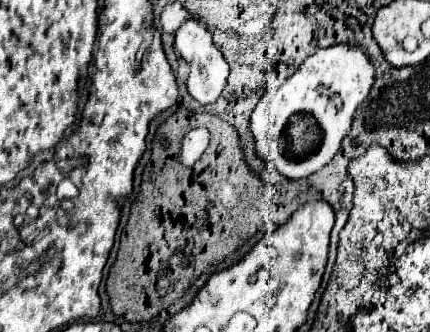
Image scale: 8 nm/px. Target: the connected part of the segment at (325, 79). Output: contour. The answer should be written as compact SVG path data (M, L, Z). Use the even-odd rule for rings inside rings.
M339 43L327 49L319 49L315 55L307 57L277 91L265 93L255 105L249 117L249 129L255 139L257 157L265 159L277 173L287 179L305 179L325 167L339 151L339 145L351 127L357 105L369 95L369 87L373 85L373 73L373 65L361 47Z

